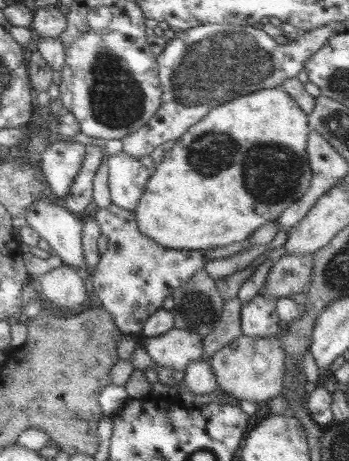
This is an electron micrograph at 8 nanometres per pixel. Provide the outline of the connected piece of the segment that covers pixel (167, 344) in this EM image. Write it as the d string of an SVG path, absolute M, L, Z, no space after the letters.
M172 327L163 334L147 337L142 348L156 365L182 372L188 363L202 358L202 340L196 332Z

